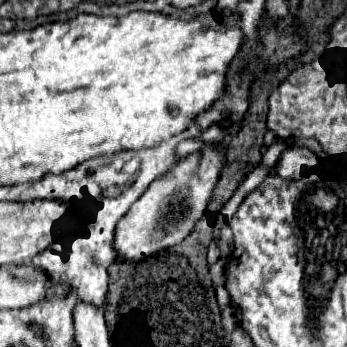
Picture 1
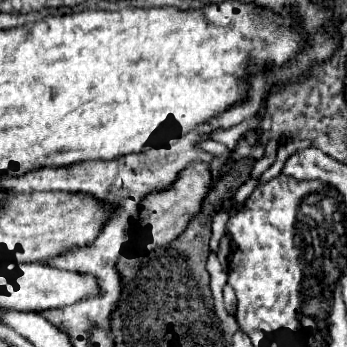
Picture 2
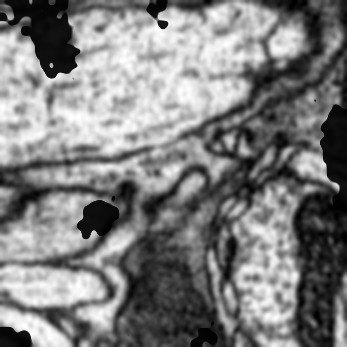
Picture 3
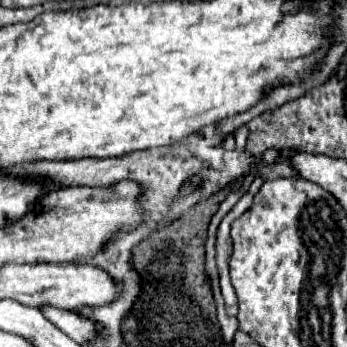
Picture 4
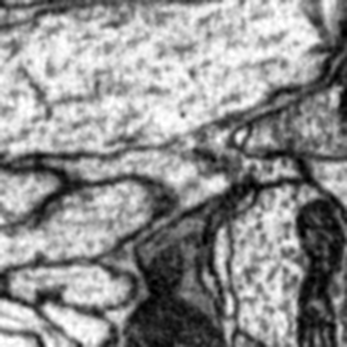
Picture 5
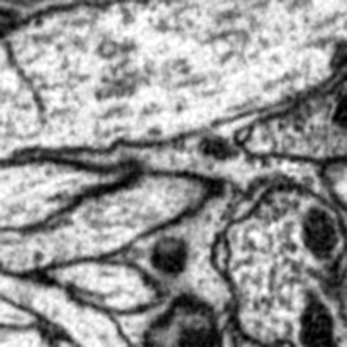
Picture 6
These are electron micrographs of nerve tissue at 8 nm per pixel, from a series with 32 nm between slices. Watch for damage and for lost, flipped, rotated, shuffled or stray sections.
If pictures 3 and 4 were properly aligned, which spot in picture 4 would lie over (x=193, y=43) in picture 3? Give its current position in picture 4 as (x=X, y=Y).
(x=193, y=43)

